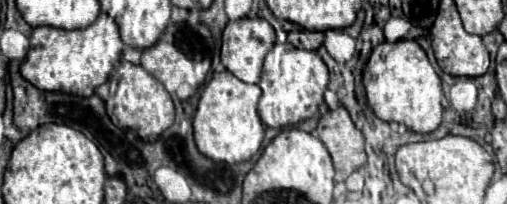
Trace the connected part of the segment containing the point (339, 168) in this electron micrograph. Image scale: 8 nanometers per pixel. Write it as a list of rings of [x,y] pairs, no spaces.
[[[338,106],[336,110],[328,110],[326,114],[322,114],[314,134],[322,140],[322,144],[328,148],[332,156],[336,182],[346,180],[354,170],[364,166],[364,136],[354,126],[344,106]]]

